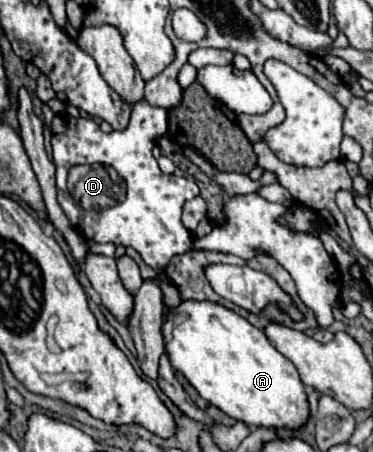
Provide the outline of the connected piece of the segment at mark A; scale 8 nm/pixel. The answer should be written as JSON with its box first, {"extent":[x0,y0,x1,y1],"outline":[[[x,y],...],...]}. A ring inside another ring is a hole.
{"extent":[162,299,308,429],"outline":[[[186,299],[178,307],[166,311],[166,317],[162,321],[162,337],[170,365],[176,371],[182,371],[182,375],[194,385],[202,399],[216,405],[226,415],[240,419],[246,425],[278,429],[298,429],[308,421],[308,397],[304,391],[304,383],[300,383],[294,363],[280,355],[280,351],[276,351],[270,339],[238,313],[214,301]]]}

